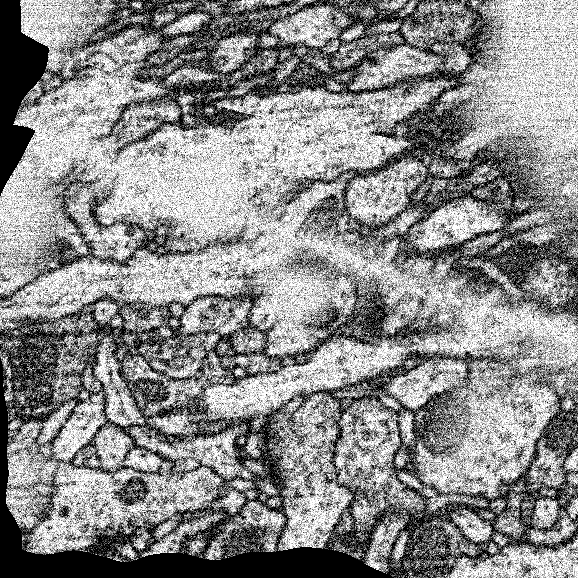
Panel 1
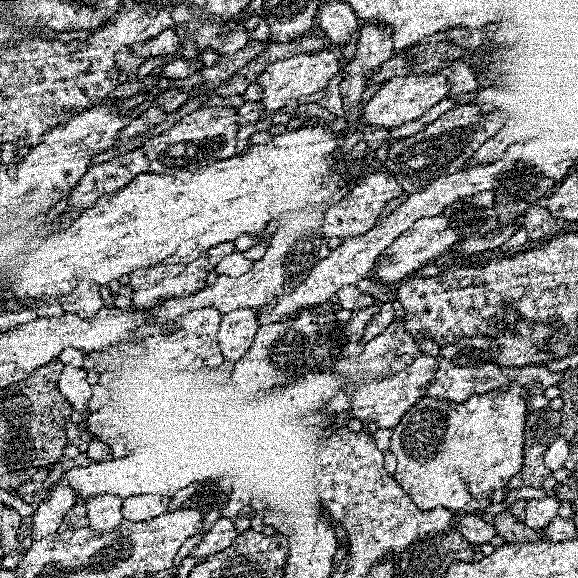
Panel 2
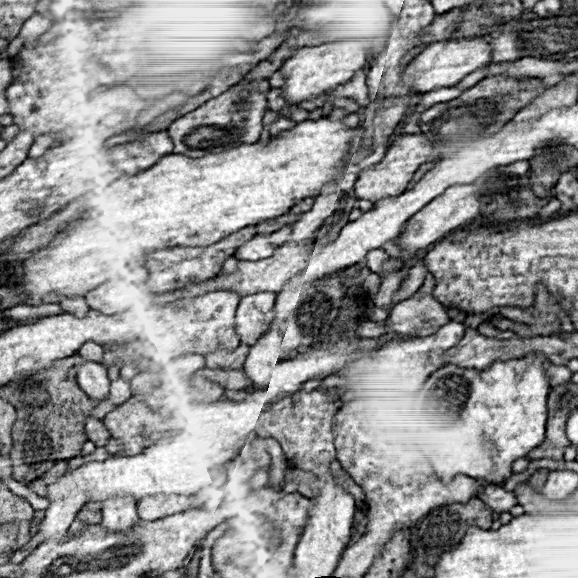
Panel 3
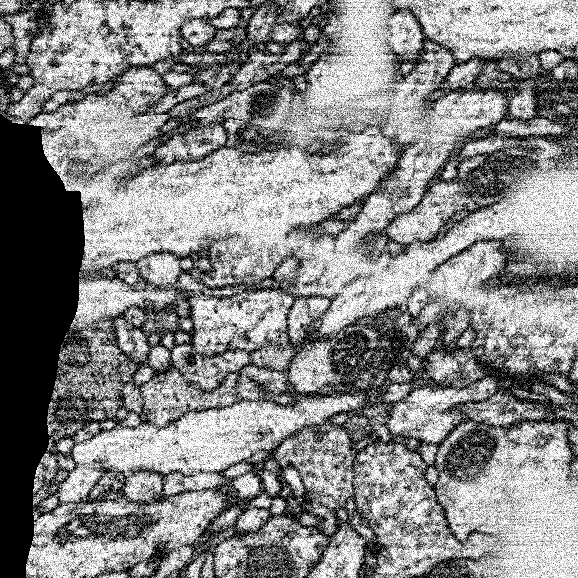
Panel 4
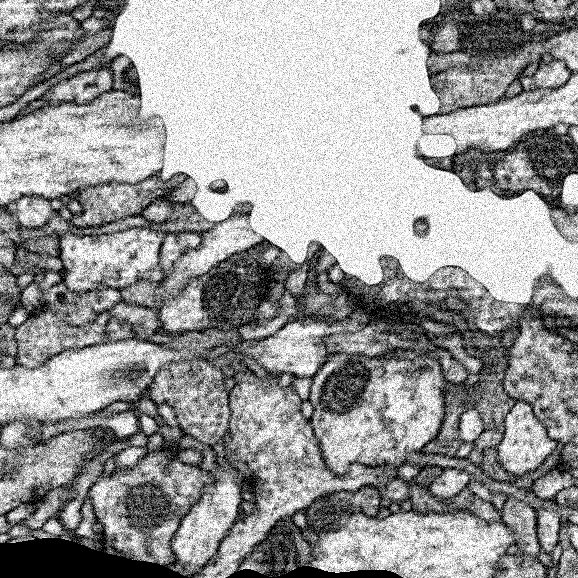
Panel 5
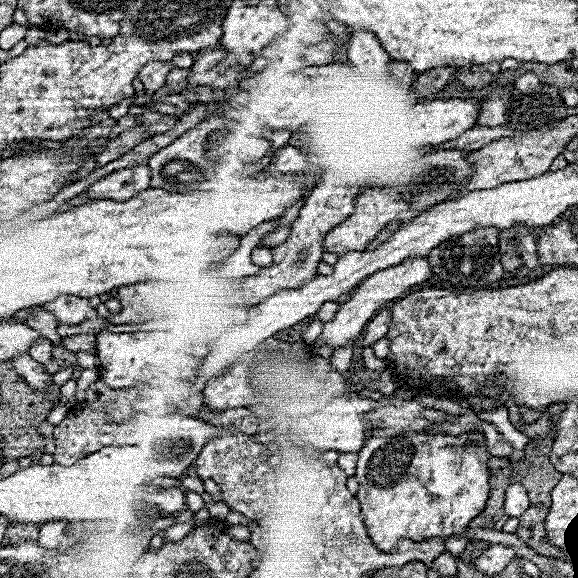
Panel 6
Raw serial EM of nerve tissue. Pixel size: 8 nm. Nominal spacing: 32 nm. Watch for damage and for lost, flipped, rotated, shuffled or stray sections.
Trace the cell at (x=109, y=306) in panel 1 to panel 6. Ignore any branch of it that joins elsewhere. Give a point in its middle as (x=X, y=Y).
(x=40, y=350)

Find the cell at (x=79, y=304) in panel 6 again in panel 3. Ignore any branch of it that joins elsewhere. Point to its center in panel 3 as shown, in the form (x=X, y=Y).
(x=112, y=297)

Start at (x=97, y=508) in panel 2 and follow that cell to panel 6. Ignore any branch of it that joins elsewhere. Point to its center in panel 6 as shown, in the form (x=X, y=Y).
(x=58, y=537)

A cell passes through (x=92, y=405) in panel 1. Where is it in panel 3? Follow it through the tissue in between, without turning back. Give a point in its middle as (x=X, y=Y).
(x=60, y=515)

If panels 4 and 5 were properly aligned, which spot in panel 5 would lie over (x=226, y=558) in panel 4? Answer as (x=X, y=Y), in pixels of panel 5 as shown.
(x=104, y=498)

